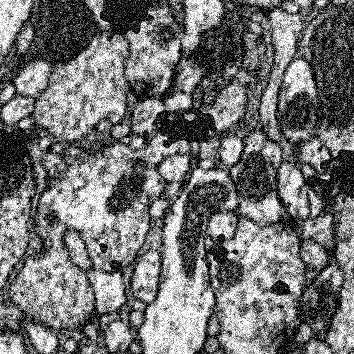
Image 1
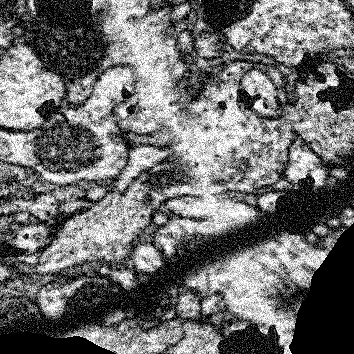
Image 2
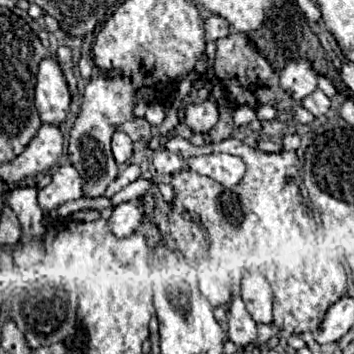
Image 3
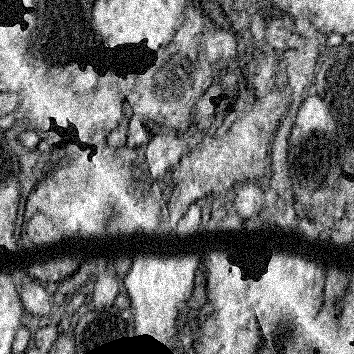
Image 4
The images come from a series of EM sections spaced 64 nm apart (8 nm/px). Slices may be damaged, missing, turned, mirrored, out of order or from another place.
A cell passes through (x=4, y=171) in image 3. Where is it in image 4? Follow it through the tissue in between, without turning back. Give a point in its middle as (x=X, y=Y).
(x=335, y=207)

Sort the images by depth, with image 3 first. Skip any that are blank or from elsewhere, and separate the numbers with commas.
3, 1, 4, 2

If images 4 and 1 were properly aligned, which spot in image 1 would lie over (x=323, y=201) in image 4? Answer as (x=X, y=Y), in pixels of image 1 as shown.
(x=310, y=148)

